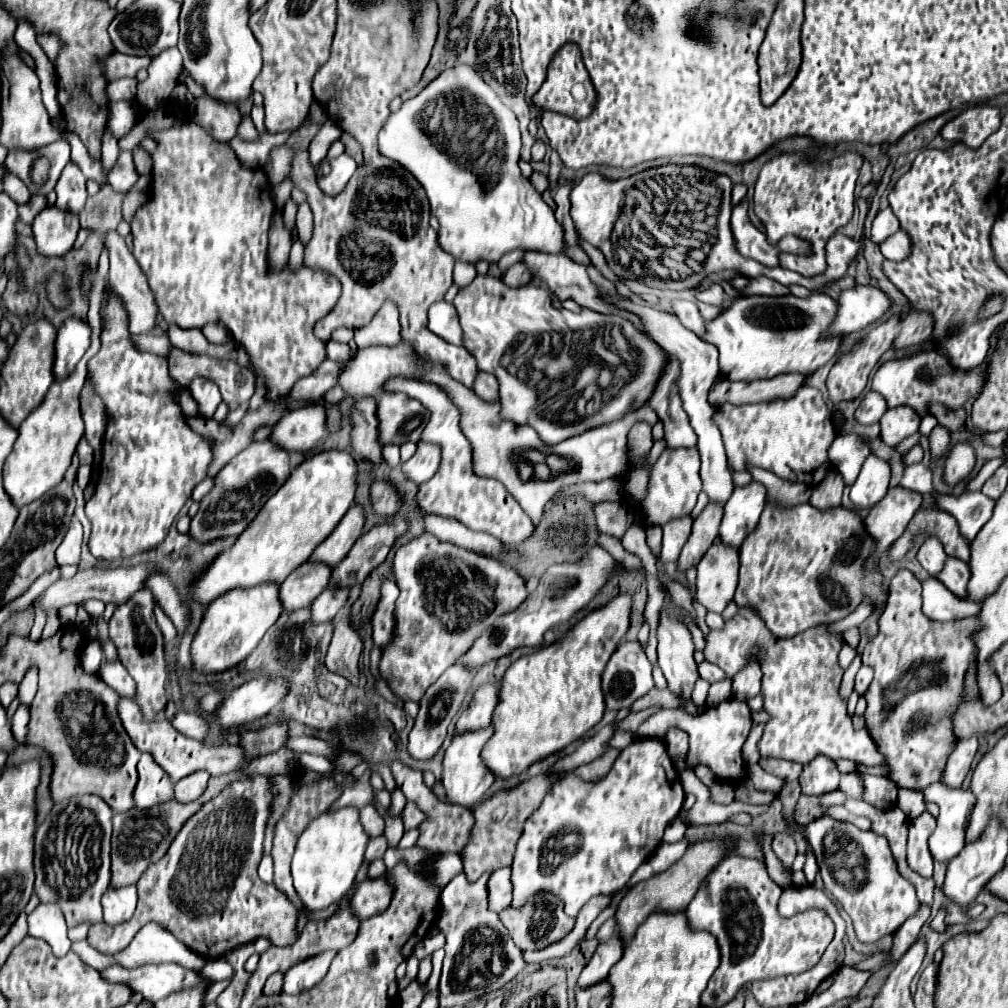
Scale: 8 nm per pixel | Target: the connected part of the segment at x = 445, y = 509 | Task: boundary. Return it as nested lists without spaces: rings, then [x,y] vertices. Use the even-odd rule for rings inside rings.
[[[391,382],[391,386],[387,386],[387,392],[403,392],[411,398],[421,400],[423,406],[431,410],[431,422],[427,424],[427,430],[423,430],[423,440],[437,442],[443,448],[443,458],[437,474],[429,482],[419,486],[417,502],[421,510],[425,514],[455,518],[467,528],[475,532],[487,532],[505,544],[523,542],[533,530],[531,518],[523,512],[515,498],[511,498],[511,494],[503,490],[499,482],[495,482],[493,478],[475,478],[475,474],[471,472],[471,444],[459,430],[459,414],[455,414],[455,406],[447,402],[447,394],[443,394],[443,390],[437,390],[437,386],[423,386],[423,382]]]

